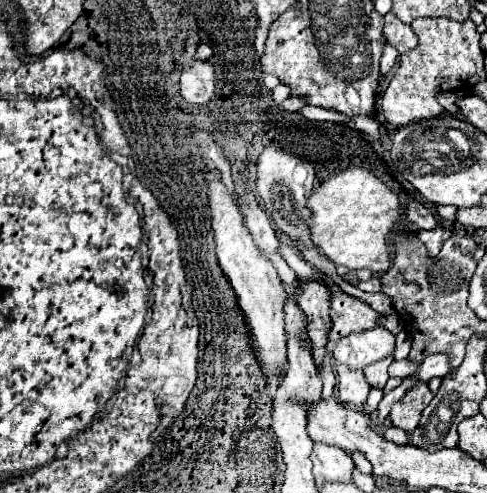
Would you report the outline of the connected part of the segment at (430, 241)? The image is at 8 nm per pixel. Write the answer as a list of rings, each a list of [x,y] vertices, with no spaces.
[[[436,227],[436,229],[432,229],[432,231],[418,231],[418,239],[426,245],[426,249],[428,249],[428,255],[434,259],[438,253],[440,253],[440,249],[442,249],[442,245],[444,245],[444,241],[450,237],[452,233],[450,233],[450,229],[446,229],[446,227]]]

